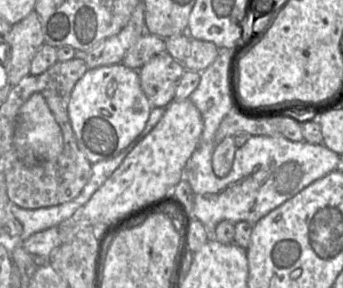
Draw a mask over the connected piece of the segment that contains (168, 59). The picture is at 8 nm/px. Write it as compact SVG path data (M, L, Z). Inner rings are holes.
M167 51L152 57L139 70L141 87L153 107L166 108L175 98L175 90L185 67Z

